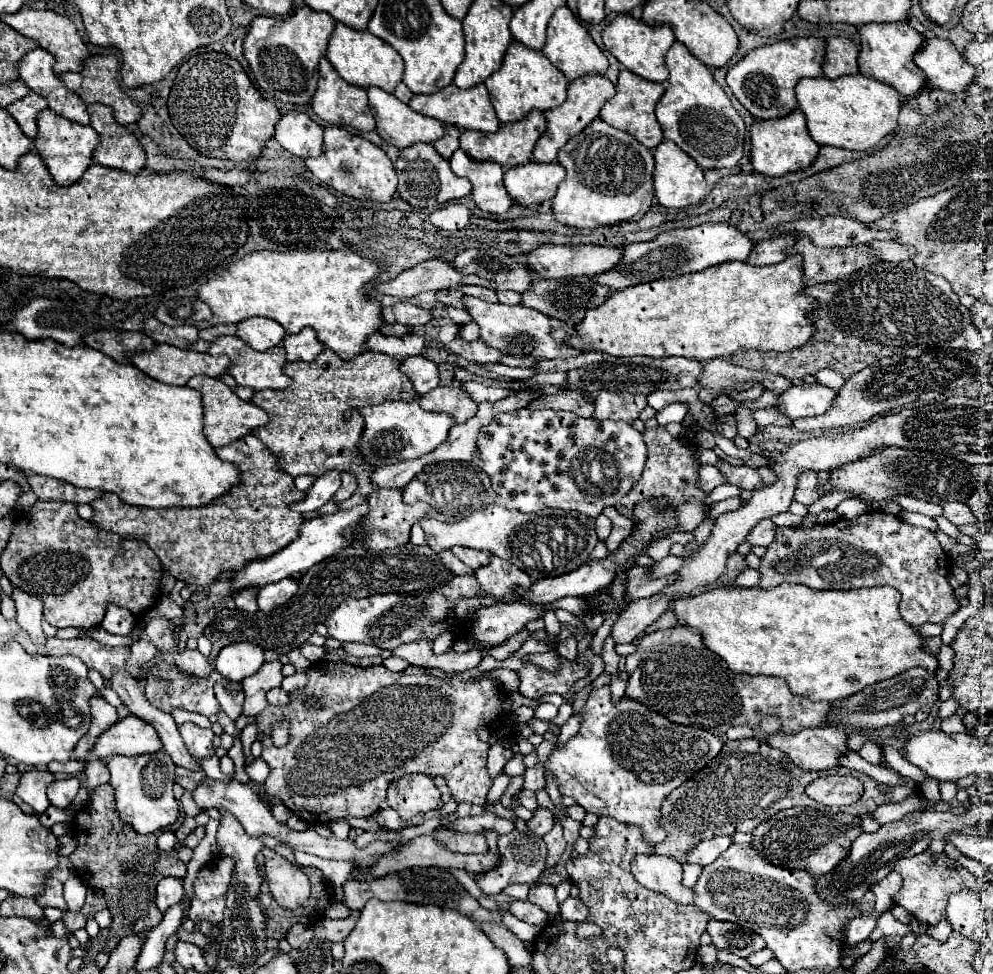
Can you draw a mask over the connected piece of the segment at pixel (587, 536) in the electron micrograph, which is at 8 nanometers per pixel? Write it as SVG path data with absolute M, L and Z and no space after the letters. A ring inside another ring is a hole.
M495 503L487 505L487 509L477 509L469 517L455 523L443 523L433 517L425 517L421 519L421 527L425 531L425 543L435 553L451 549L455 545L489 551L525 569L533 581L541 577L559 577L581 567L599 541L597 533L593 531L593 523L591 521L583 523L571 513L565 511L521 513L509 511Z

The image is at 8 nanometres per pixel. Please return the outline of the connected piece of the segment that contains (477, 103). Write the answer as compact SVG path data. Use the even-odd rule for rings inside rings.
M447 85L445 89L441 89L439 93L433 95L413 95L413 99L409 101L409 107L421 115L439 119L441 123L451 123L459 129L473 129L473 131L481 131L481 133L497 133L499 129L499 119L493 111L493 105L489 101L489 93L487 87L475 85L471 89L459 89L457 85Z

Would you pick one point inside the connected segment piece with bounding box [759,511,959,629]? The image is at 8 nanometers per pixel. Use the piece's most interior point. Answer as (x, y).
(876, 548)

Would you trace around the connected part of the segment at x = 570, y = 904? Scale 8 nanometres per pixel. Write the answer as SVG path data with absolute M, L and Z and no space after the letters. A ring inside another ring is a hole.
M567 897L561 903L561 913L565 919L571 919L571 921L587 921L589 919L589 909L583 905L583 901L579 897Z

